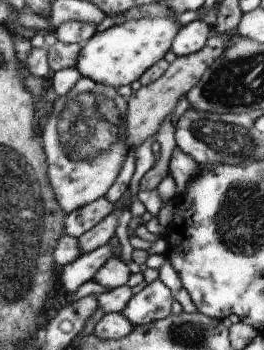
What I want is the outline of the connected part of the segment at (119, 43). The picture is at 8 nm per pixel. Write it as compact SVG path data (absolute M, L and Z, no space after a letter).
M154 17L138 20L124 20L119 25L112 25L103 31L97 31L81 45L75 68L82 77L95 83L118 89L130 84L157 60L163 58L171 48L172 38L176 34L176 20L173 17Z

